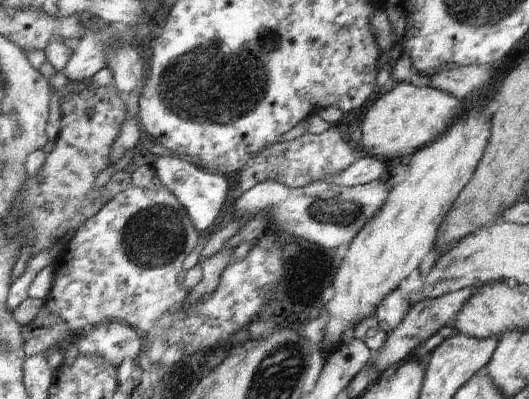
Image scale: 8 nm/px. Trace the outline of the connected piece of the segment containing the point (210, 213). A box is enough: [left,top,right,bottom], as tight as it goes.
[153,155,229,231]

